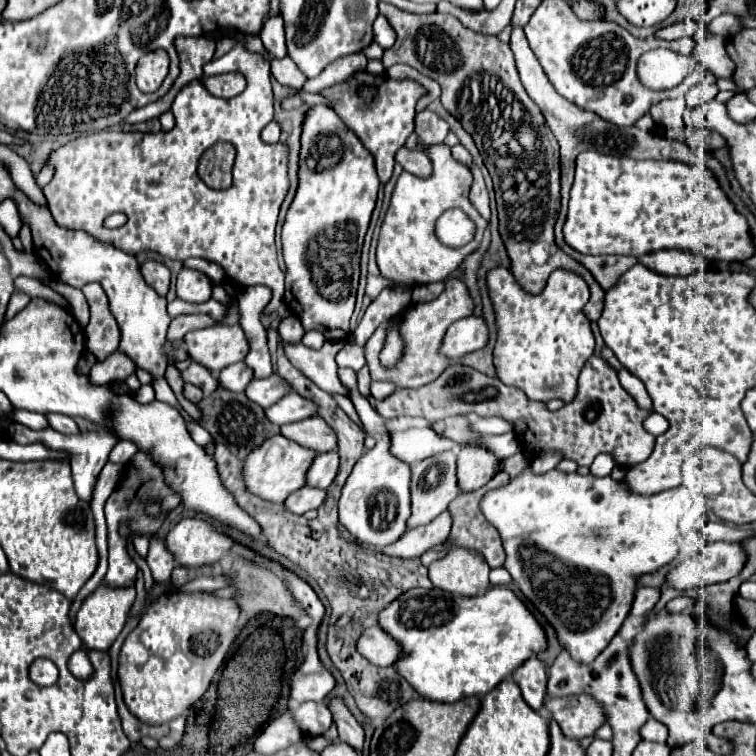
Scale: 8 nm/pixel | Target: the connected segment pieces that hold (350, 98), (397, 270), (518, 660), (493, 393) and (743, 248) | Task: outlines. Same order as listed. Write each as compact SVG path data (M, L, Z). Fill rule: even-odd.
M355 73L347 81L327 87L319 93L331 103L331 109L341 117L341 121L361 139L367 151L371 151L379 181L385 185L391 179L395 165L393 157L397 149L403 147L405 139L413 131L415 105L425 93L423 85L413 79L391 79L389 75L371 77L367 73Z
M445 143L425 145L425 147L427 147L425 153L429 155L433 163L431 177L419 179L411 173L401 173L393 189L391 205L385 213L379 233L376 248L378 268L384 278L395 281L397 285L423 285L423 283L435 283L435 281L447 279L447 275L461 265L463 257L479 247L483 231L487 227L487 221L475 211L475 207L467 199L471 183L473 183L469 167L455 161ZM437 219L439 219L437 223L439 239L435 237ZM453 247L459 247L459 249L453 249Z
M491 587L483 595L457 597L439 589L409 589L391 601L377 615L377 625L393 637L401 647L395 671L415 689L423 699L437 703L455 703L465 697L485 695L505 677L509 677L525 659L547 647L545 633L525 603L507 587Z
M595 355L579 375L575 399L559 411L549 411L545 403L529 399L521 389L507 387L497 377L487 377L485 373L457 361L451 361L435 381L419 389L397 389L393 395L379 401L375 409L383 419L411 415L423 417L429 423L469 413L479 417L501 417L513 425L513 433L525 453L535 453L535 457L561 453L565 459L571 459L581 467L589 467L599 453L609 453L619 467L629 469L645 461L655 443L655 437L643 429L643 419L649 413L639 409L633 397L619 385L617 371Z
M585 151L575 161L575 181L569 197L569 213L563 225L565 243L585 255L633 255L641 257L659 249L691 251L715 261L743 261L755 253L749 225L721 191L707 165L685 165L679 161L635 161L627 157Z

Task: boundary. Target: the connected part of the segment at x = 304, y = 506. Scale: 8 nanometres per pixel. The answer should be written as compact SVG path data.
M301 487L295 493L291 493L283 505L285 509L289 509L295 515L303 515L309 509L317 509L323 503L325 491L323 489L315 489L315 487Z

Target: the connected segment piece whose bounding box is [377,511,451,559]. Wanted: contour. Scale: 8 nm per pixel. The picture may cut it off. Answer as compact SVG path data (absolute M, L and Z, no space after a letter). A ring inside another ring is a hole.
M443 511L439 517L435 517L431 523L405 531L395 543L377 549L379 553L387 557L399 557L399 559L411 559L411 557L421 557L427 553L431 547L443 543L451 531L451 517L447 511Z

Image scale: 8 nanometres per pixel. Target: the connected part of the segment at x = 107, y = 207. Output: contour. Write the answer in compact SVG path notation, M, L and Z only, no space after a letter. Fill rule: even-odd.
M245 35L235 37L235 47L221 59L209 61L203 67L203 75L217 75L241 71L247 77L247 91L233 99L221 99L211 95L203 81L195 79L185 85L173 101L175 127L159 133L131 133L131 131L97 131L91 135L77 137L67 145L55 149L47 157L47 165L55 169L49 185L43 193L49 203L49 211L57 225L67 229L81 229L91 237L109 243L125 253L137 255L143 251L159 253L161 257L185 261L189 257L201 257L213 261L225 269L225 279L241 289L265 285L273 297L263 309L269 317L283 305L283 273L277 265L275 255L275 225L279 207L289 189L287 179L287 147L282 143L267 144L259 139L261 129L273 119L273 93L269 81L269 59L263 53L253 53L245 47ZM215 143L231 143L236 157L232 168L233 183L225 191L209 189L197 175L197 161L205 149ZM121 211L129 217L127 225L109 231L103 229L103 219L109 213Z

